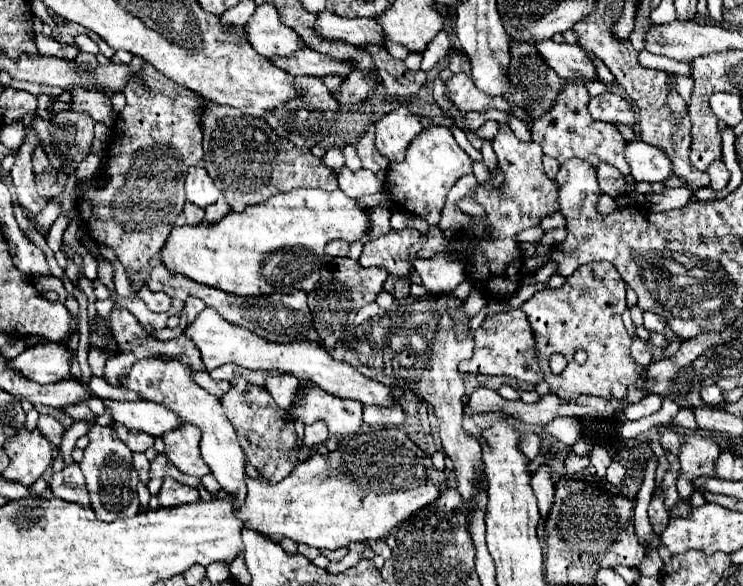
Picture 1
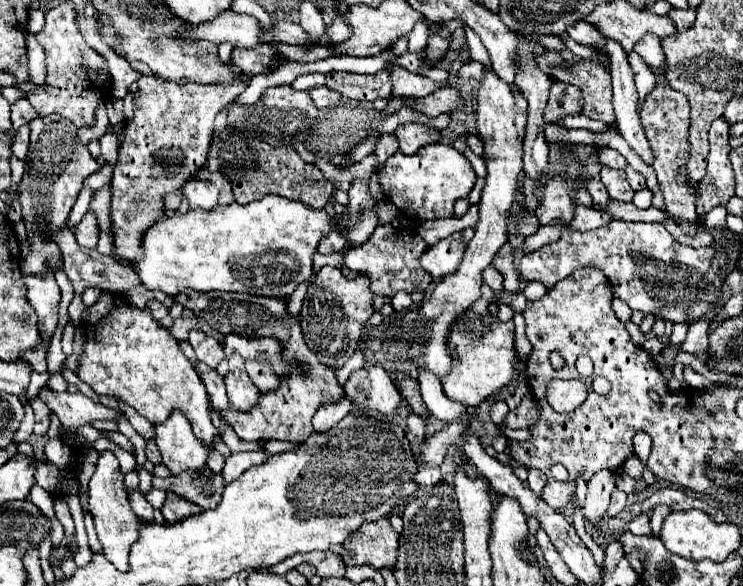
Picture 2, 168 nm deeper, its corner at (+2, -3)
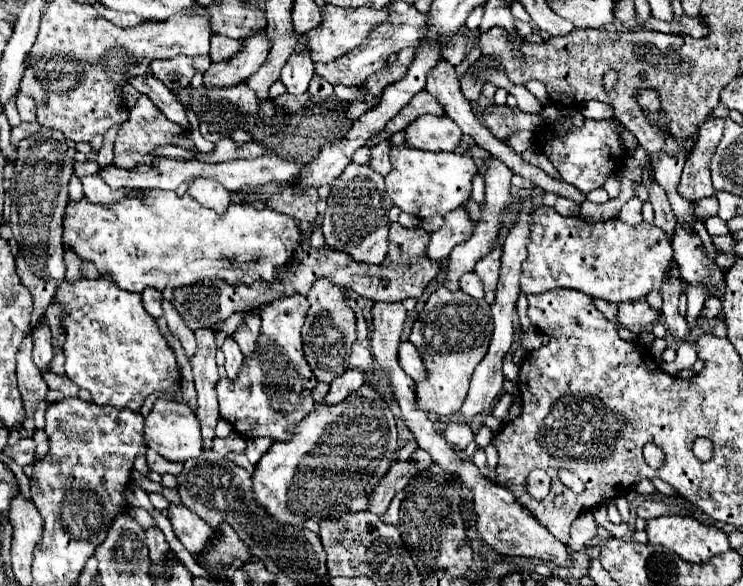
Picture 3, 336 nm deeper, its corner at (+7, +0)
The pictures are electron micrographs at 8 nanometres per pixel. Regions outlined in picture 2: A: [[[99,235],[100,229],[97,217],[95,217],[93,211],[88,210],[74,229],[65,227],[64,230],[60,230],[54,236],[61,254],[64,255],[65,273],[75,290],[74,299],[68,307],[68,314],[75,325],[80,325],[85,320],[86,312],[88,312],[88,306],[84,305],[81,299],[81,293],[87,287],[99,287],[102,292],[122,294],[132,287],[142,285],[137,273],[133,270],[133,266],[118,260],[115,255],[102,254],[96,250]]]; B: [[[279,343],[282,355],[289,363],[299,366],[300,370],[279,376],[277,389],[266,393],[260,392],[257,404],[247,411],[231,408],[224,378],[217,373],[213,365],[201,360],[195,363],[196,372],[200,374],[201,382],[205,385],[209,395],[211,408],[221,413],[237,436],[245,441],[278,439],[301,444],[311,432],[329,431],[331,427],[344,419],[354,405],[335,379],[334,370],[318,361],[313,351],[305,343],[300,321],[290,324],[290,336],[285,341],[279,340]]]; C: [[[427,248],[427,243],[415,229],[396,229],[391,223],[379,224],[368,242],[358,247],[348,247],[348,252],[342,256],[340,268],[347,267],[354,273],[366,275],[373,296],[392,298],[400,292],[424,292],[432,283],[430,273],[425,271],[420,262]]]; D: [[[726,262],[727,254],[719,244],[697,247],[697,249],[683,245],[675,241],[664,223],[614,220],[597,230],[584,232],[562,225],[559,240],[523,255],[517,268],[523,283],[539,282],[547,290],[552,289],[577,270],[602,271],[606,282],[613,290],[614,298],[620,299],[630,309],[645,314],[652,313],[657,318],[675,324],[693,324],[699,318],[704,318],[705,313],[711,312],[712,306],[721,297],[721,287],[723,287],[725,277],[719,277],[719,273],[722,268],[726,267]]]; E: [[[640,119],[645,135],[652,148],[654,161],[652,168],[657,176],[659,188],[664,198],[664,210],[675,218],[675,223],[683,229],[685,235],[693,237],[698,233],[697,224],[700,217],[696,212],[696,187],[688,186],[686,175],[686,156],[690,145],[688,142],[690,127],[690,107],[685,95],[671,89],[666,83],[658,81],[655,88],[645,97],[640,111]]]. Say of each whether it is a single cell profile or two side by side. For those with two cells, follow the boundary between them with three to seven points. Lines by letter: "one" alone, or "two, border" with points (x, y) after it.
A: two, border (73, 229), (74, 238), (80, 246), (95, 249)
B: two, border (344, 394), (336, 399), (323, 402), (316, 409), (311, 418), (314, 431)
C: one
D: one
E: one

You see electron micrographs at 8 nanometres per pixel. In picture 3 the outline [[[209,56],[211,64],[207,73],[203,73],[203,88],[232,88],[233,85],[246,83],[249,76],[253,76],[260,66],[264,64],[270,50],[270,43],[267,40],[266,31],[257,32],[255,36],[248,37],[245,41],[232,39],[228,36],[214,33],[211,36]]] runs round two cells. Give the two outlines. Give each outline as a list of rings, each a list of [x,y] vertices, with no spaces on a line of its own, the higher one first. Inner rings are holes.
[[[266,31],[248,37],[236,56],[210,64],[207,73],[203,73],[203,88],[232,88],[233,85],[246,83],[249,76],[253,76],[264,64],[269,50]]]
[[[214,33],[211,36],[209,56],[211,63],[219,63],[226,59],[233,58],[237,52],[240,52],[245,41],[241,39],[232,39],[228,36]]]

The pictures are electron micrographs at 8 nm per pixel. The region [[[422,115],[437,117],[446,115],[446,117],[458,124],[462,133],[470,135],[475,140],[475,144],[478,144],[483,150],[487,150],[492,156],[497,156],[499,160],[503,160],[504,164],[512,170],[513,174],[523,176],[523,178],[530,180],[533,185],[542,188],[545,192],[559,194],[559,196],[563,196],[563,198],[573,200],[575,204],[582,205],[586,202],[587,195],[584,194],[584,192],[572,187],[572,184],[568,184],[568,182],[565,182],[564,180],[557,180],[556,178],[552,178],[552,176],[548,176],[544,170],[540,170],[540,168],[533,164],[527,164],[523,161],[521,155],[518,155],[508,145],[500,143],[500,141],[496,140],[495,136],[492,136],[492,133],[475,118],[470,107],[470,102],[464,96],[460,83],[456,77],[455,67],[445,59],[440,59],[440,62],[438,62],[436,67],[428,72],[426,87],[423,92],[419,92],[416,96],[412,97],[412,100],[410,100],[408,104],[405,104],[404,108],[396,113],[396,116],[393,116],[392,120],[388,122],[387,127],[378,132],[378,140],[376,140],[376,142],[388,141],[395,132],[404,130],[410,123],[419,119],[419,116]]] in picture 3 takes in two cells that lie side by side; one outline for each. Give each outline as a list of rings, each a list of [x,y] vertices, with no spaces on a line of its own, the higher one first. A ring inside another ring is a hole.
[[[440,59],[436,67],[428,72],[425,90],[430,92],[432,96],[435,96],[438,101],[444,105],[446,117],[456,122],[458,127],[461,128],[462,133],[470,135],[475,140],[475,144],[478,144],[483,150],[487,150],[492,156],[497,156],[499,160],[503,160],[504,164],[512,170],[513,174],[523,176],[523,178],[530,180],[533,185],[542,188],[545,192],[559,194],[559,196],[563,196],[563,198],[573,200],[575,204],[582,205],[586,202],[587,195],[584,194],[584,192],[572,187],[572,184],[568,184],[568,182],[564,180],[557,180],[556,178],[552,178],[552,176],[548,176],[544,170],[540,170],[540,168],[533,164],[527,164],[523,161],[521,155],[518,155],[508,145],[500,143],[500,141],[496,140],[495,136],[492,136],[492,133],[489,132],[489,130],[475,118],[474,113],[472,113],[470,102],[464,96],[456,77],[455,67],[452,66],[450,62],[445,59]]]
[[[425,89],[419,92],[400,112],[393,116],[388,122],[387,127],[378,132],[378,140],[376,142],[388,141],[395,132],[399,132],[408,127],[414,120],[419,119],[422,115],[432,115],[443,117],[445,115],[444,105],[438,101],[435,96]]]

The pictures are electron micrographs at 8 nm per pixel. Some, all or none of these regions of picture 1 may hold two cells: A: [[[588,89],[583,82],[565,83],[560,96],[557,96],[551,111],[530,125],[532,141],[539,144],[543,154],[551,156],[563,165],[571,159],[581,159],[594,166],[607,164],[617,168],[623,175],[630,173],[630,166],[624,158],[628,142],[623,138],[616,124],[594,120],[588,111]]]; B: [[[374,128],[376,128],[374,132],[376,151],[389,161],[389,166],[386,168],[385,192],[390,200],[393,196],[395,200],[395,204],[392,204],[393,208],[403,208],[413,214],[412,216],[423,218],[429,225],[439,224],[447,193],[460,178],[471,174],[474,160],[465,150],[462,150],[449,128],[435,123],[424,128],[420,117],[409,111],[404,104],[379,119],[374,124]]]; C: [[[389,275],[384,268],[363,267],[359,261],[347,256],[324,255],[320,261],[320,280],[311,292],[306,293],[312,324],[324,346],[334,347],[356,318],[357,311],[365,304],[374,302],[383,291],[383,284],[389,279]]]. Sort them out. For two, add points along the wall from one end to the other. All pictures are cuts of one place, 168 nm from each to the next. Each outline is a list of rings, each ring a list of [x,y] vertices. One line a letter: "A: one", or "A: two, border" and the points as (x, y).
A: one
B: two, border (424, 129), (405, 148), (404, 158), (401, 162), (389, 163)
C: one

